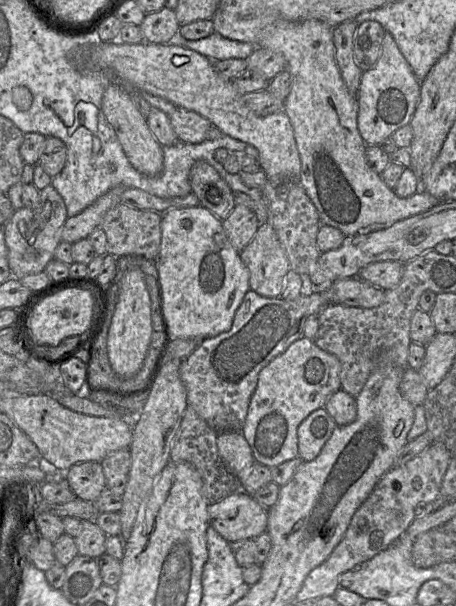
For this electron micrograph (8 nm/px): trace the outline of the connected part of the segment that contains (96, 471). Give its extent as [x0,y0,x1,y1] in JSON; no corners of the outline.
[63,462,105,502]

